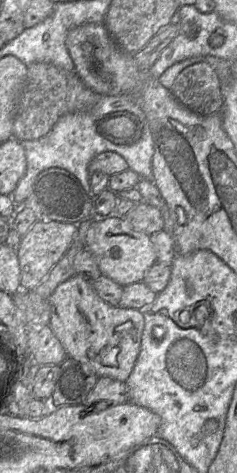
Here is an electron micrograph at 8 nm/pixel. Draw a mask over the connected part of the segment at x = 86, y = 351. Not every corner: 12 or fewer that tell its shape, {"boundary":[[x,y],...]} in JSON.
{"boundary":[[76,275],[55,289],[48,327],[68,358],[127,382],[140,310],[107,304]]}

